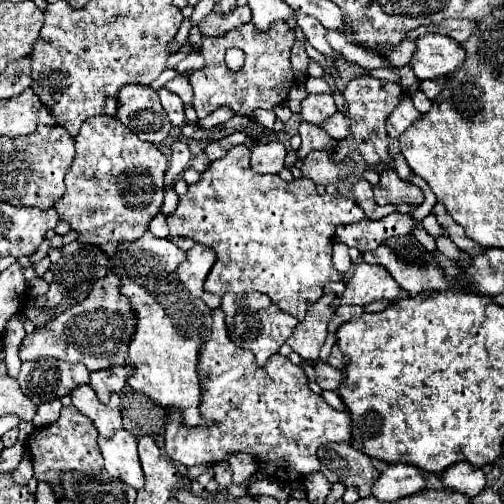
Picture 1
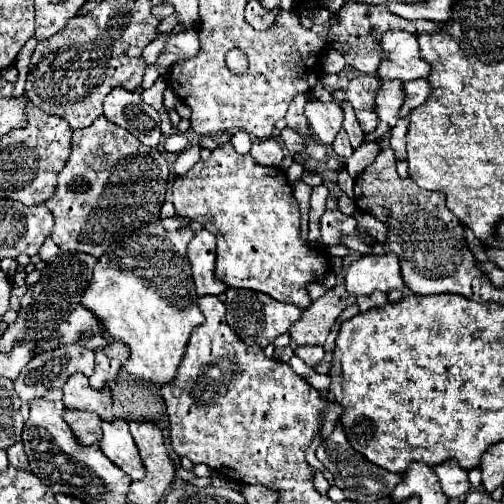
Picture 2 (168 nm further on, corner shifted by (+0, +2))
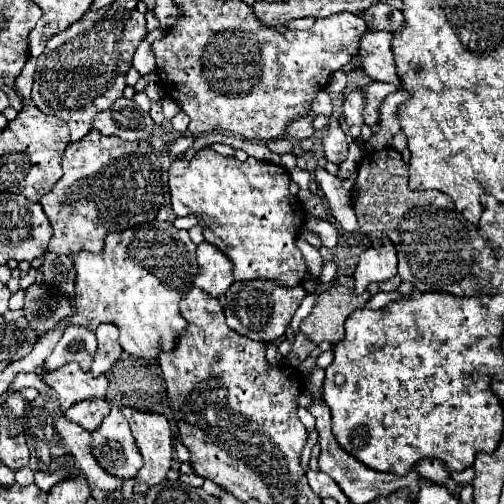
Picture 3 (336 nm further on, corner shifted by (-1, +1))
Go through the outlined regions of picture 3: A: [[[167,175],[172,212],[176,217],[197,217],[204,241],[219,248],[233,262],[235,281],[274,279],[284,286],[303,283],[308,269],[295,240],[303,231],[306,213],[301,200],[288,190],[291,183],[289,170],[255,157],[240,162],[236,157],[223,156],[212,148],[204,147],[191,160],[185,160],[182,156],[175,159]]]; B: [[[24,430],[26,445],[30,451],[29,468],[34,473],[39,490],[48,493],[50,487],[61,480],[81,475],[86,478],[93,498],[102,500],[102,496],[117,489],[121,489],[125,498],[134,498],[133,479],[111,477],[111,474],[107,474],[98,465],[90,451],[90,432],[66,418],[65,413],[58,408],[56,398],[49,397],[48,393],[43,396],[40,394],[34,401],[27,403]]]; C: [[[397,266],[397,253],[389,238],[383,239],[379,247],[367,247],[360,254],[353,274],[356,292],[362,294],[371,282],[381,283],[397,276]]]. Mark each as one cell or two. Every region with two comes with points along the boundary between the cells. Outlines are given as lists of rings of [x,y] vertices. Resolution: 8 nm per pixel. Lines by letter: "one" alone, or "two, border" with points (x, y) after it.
A: one
B: one
C: one

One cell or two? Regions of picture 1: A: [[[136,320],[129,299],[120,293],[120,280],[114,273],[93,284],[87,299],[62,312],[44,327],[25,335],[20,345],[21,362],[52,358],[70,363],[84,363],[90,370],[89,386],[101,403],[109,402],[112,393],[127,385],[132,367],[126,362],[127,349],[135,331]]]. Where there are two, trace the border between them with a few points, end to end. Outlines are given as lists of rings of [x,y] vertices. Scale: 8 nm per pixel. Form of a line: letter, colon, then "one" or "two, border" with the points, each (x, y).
A: two, border (126, 363), (108, 367), (90, 372)

